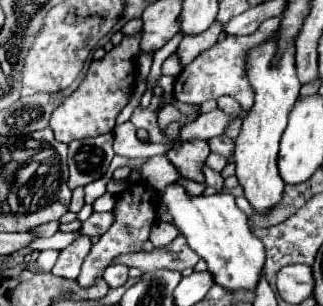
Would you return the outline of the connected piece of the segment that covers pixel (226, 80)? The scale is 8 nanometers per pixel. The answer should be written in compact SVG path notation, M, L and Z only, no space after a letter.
M269 18L255 30L255 34L239 36L239 38L225 36L223 40L219 40L211 50L205 50L203 54L199 54L199 58L195 58L191 64L183 68L183 72L175 78L173 96L179 102L189 102L189 104L201 104L207 100L217 100L221 96L231 96L241 104L243 112L247 112L253 106L253 90L245 78L245 68L243 68L245 54L253 46L267 40L279 28L279 24L281 24L281 18Z

